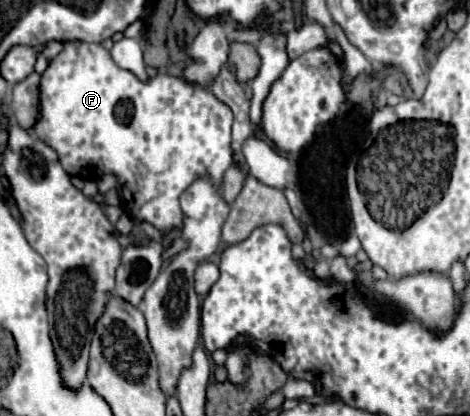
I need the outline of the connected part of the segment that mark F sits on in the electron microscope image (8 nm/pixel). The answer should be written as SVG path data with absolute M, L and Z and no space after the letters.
M71 40L63 44L63 50L49 62L41 76L41 118L33 126L33 134L47 142L59 152L59 160L67 174L79 176L83 180L99 180L103 174L121 176L125 186L125 176L149 176L147 184L157 184L159 190L137 194L129 190L123 194L123 210L133 220L151 222L159 230L179 228L183 214L179 208L181 192L197 178L209 176L221 182L223 172L231 166L231 122L233 114L229 106L219 102L209 90L193 86L181 78L169 74L159 74L149 82L139 82L129 70L119 68L111 54L101 44L89 44L81 40Z

